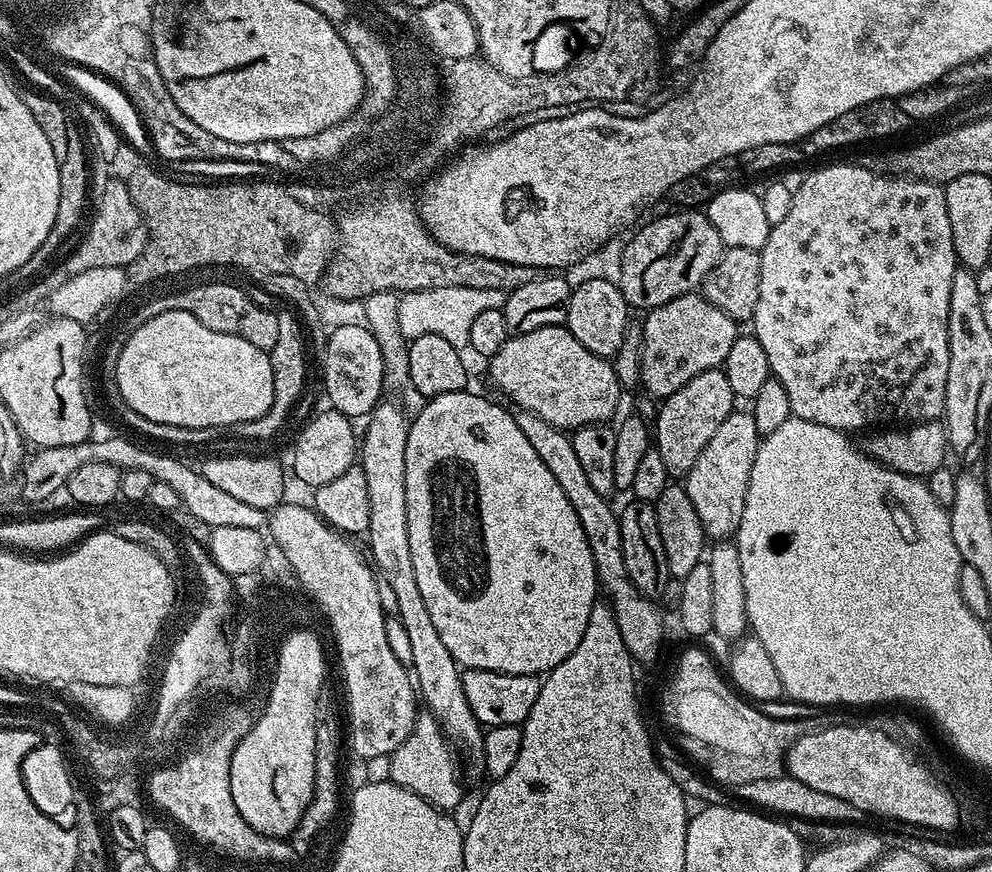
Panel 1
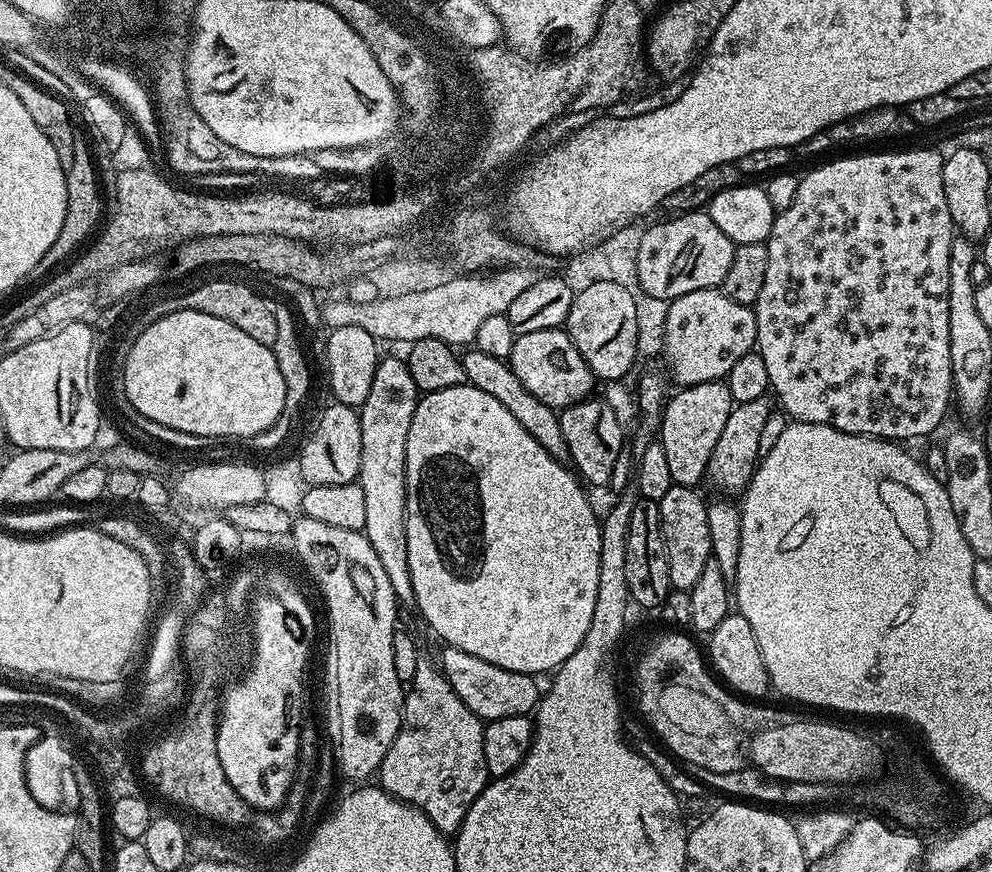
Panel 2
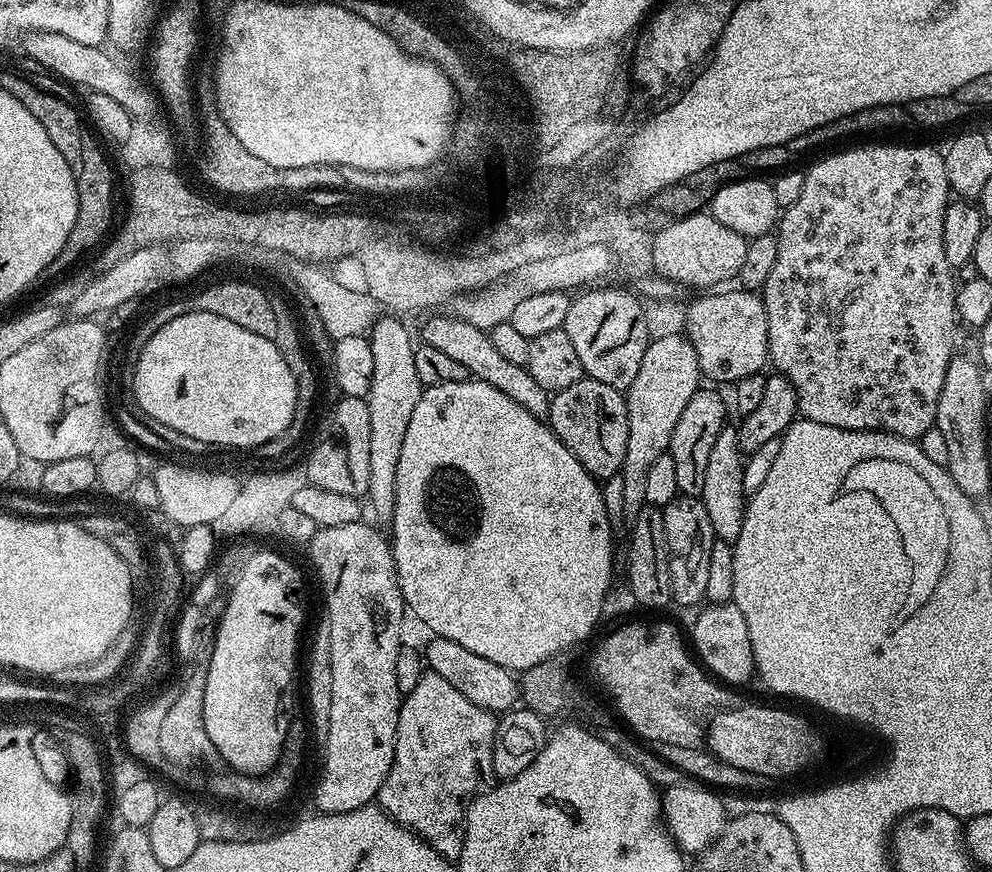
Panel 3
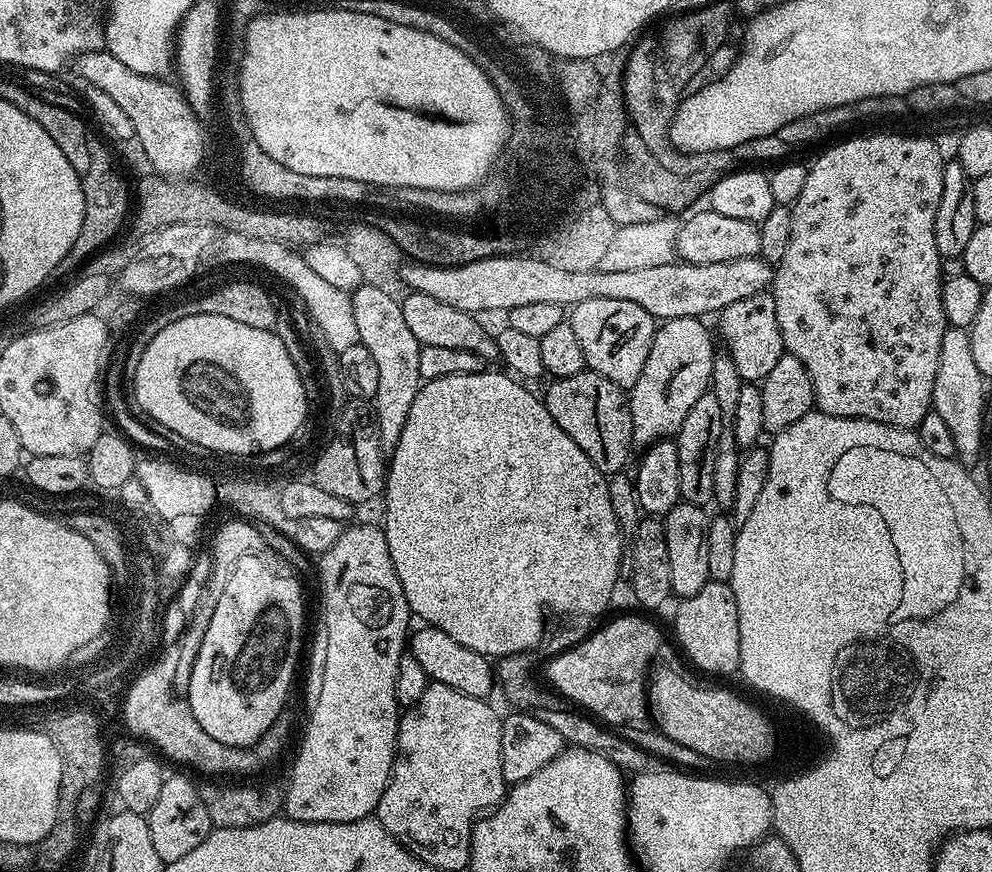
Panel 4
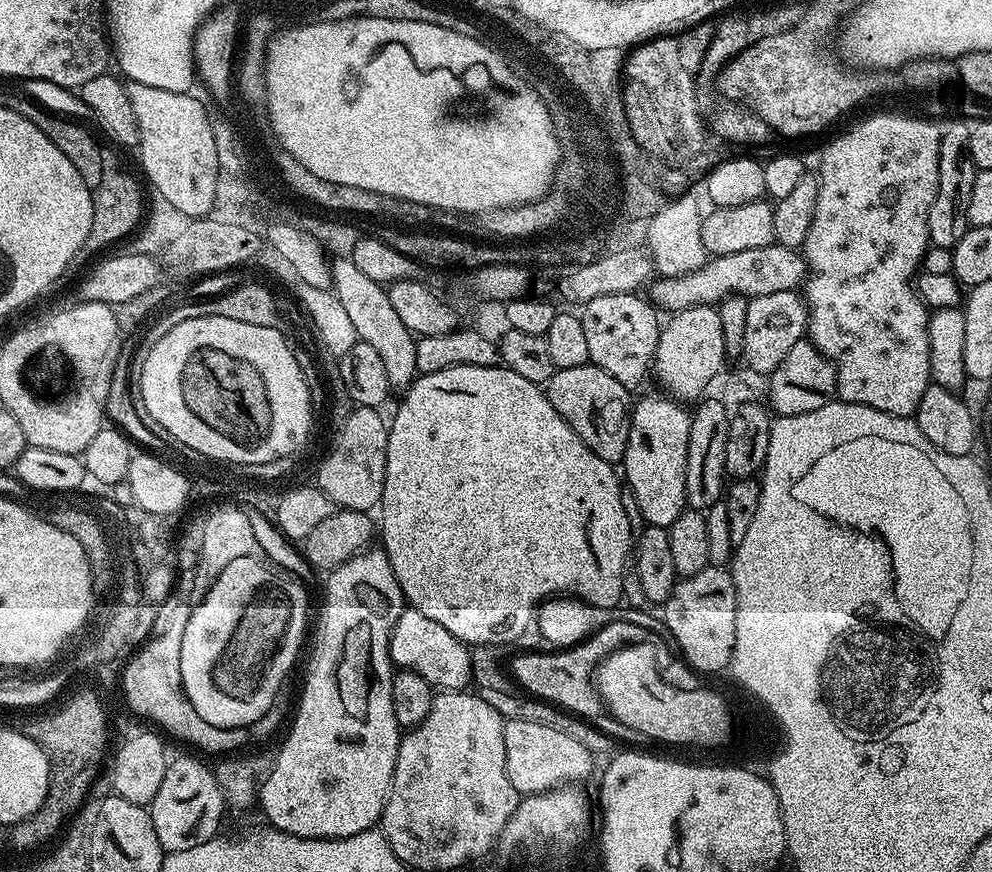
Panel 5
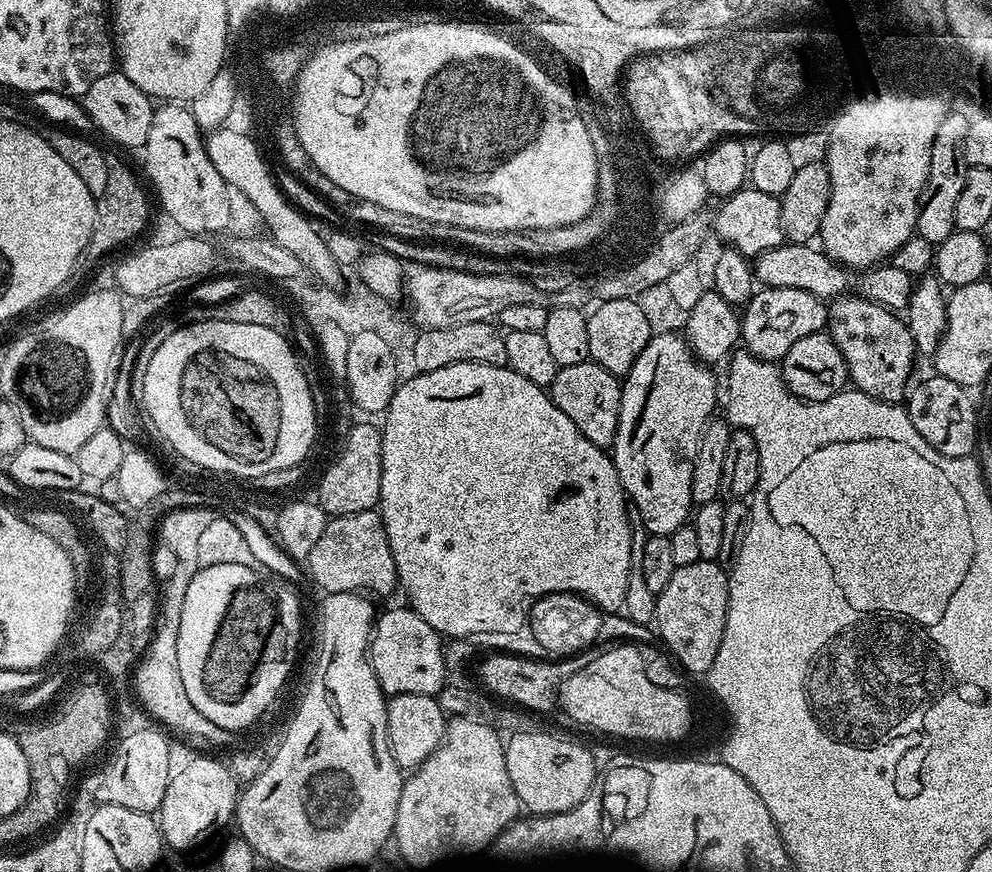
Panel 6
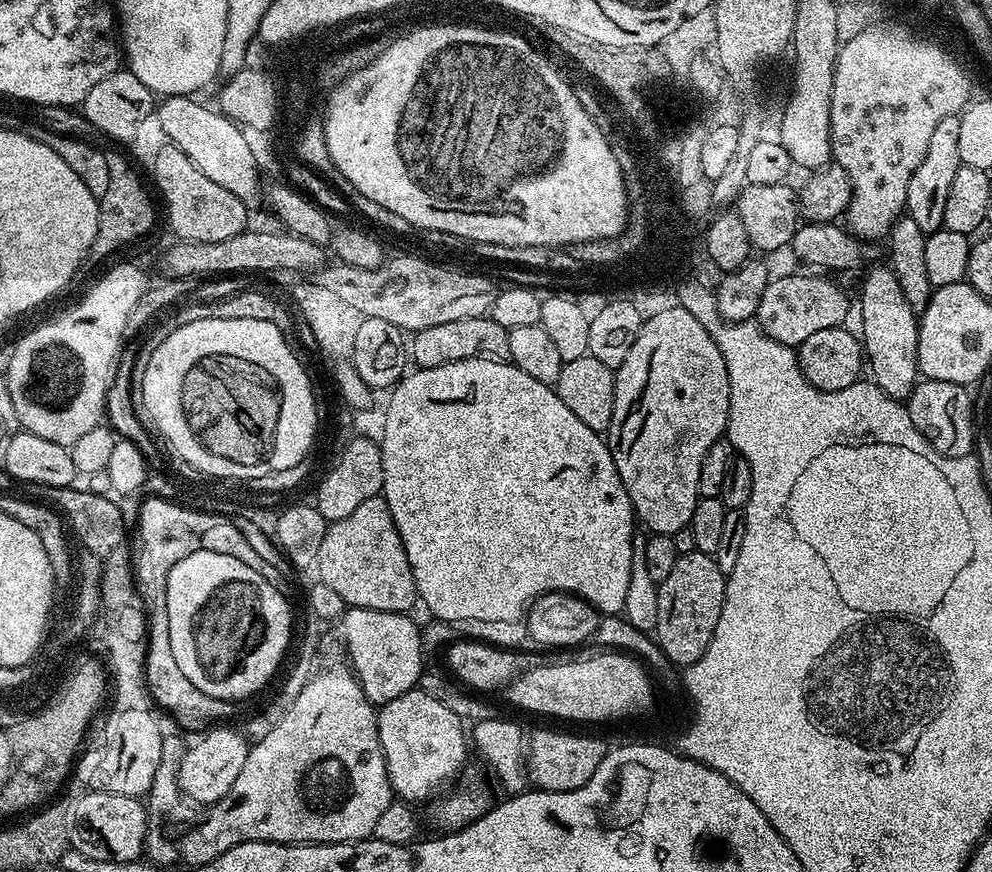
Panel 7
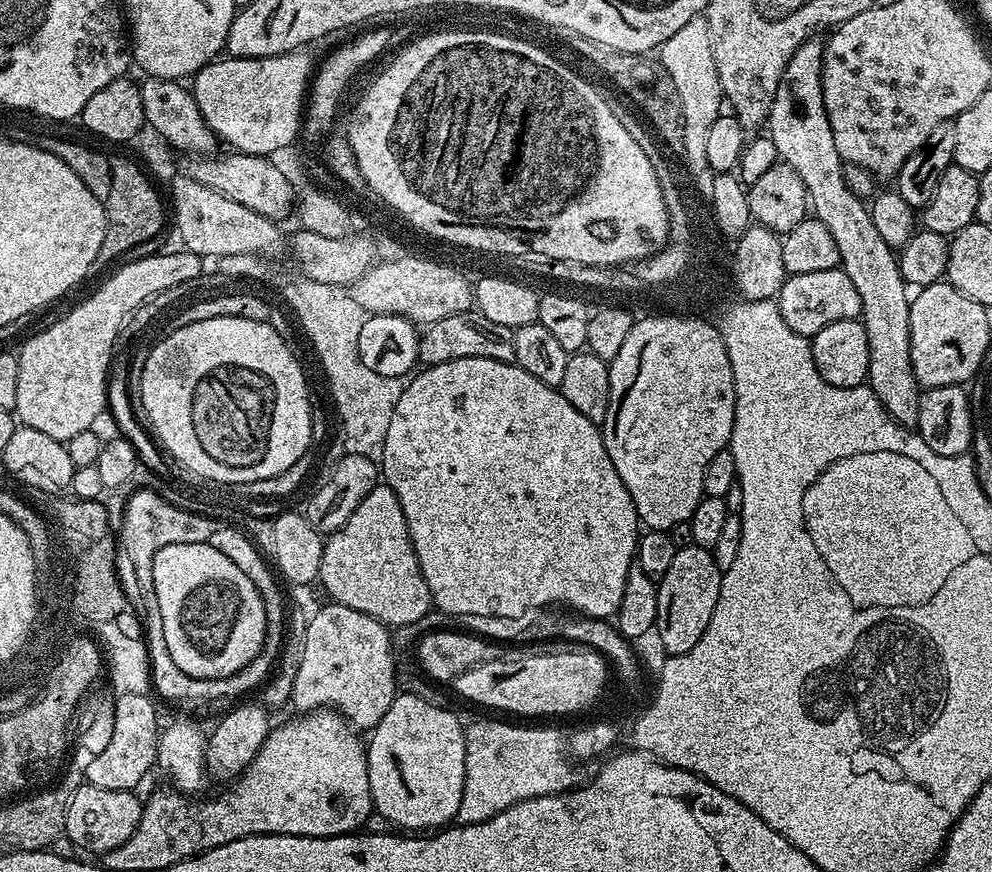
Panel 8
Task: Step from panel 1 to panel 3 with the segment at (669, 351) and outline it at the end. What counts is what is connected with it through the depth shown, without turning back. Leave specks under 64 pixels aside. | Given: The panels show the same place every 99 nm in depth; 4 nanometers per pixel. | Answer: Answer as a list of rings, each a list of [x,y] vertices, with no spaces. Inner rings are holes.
[[[724,290],[700,294],[702,296],[693,304],[687,305],[683,331],[698,354],[701,373],[707,379],[709,376],[717,380],[712,381],[717,385],[731,385],[755,372],[764,372],[769,363],[766,306],[763,299],[752,290],[720,291]]]

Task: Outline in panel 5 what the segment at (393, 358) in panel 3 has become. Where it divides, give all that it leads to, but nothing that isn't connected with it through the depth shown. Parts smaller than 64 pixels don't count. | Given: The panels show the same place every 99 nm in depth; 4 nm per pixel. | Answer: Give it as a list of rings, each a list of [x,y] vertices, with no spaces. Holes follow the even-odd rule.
[[[336,258],[331,261],[332,286],[331,291],[336,293],[338,301],[342,302],[346,315],[354,324],[357,337],[363,343],[374,346],[382,358],[382,366],[386,369],[386,382],[389,389],[407,390],[416,379],[416,363],[414,362],[414,350],[417,337],[410,330],[406,330],[402,318],[394,310],[388,297],[388,289],[385,285],[374,282],[350,258]]]

